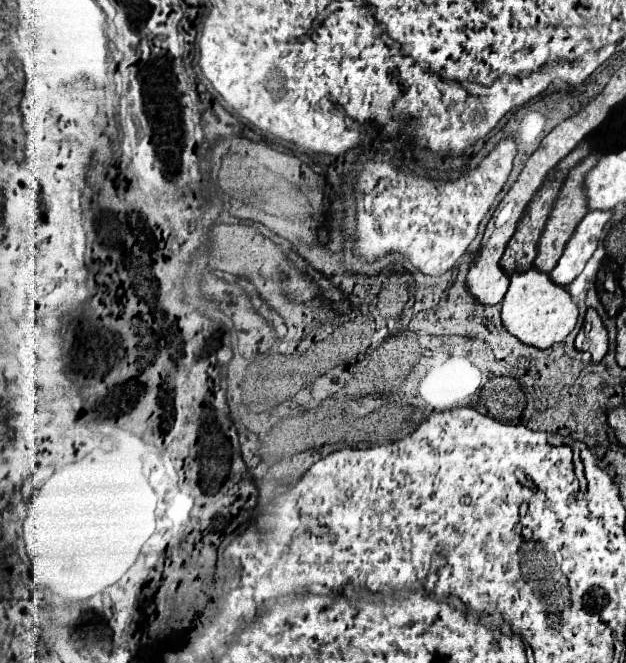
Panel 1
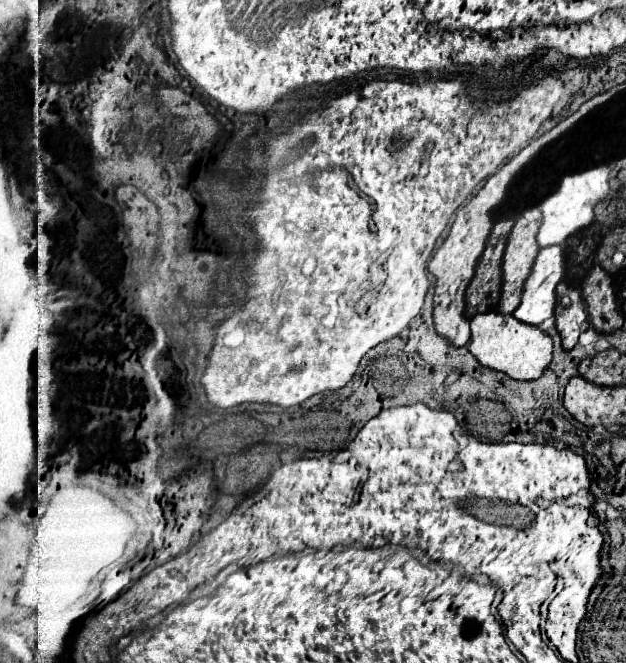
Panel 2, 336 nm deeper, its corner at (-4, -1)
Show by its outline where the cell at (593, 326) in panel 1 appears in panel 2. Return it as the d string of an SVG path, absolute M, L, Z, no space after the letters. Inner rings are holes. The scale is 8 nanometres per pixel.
M560 283L558 287L558 307L556 307L556 327L562 335L562 347L566 351L574 349L582 331L590 329L588 313L584 307L584 299L580 299L580 291Z

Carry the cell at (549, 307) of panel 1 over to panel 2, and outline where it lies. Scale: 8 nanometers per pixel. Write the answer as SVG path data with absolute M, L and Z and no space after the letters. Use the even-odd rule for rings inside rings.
M488 311L472 319L472 339L468 343L472 355L482 365L504 371L512 379L538 379L552 361L552 347L554 341L546 331L542 331L540 327L528 327L528 323L520 323L520 319L516 319L514 315L496 315L496 311Z

